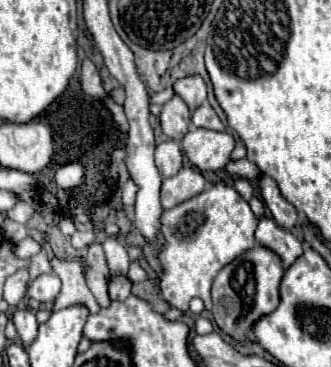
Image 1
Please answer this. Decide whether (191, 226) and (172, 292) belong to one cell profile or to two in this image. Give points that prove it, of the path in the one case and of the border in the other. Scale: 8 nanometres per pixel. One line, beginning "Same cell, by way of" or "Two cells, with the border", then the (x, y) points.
Same cell, by way of (175, 268)

